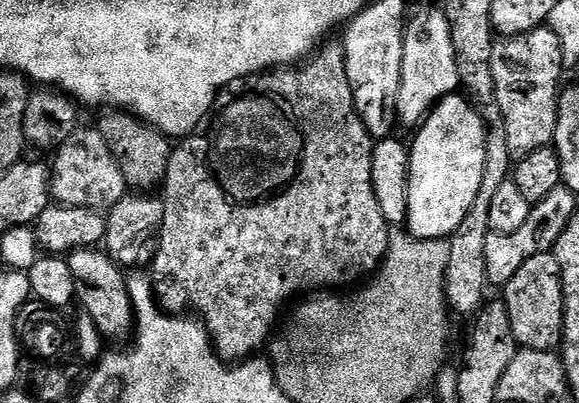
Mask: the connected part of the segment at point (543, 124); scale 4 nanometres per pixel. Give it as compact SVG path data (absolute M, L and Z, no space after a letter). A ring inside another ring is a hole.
M542 27L520 37L502 40L493 50L495 95L507 131L507 147L514 158L522 159L536 149L554 144L557 103L563 88L562 42L550 27Z

